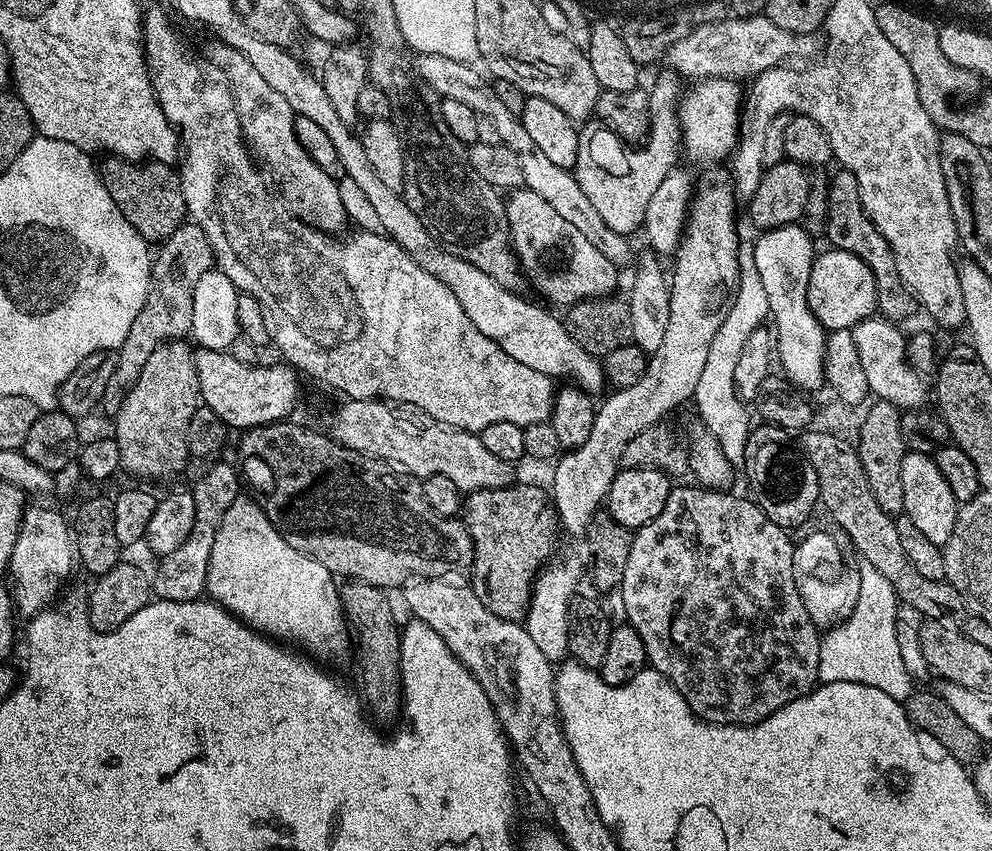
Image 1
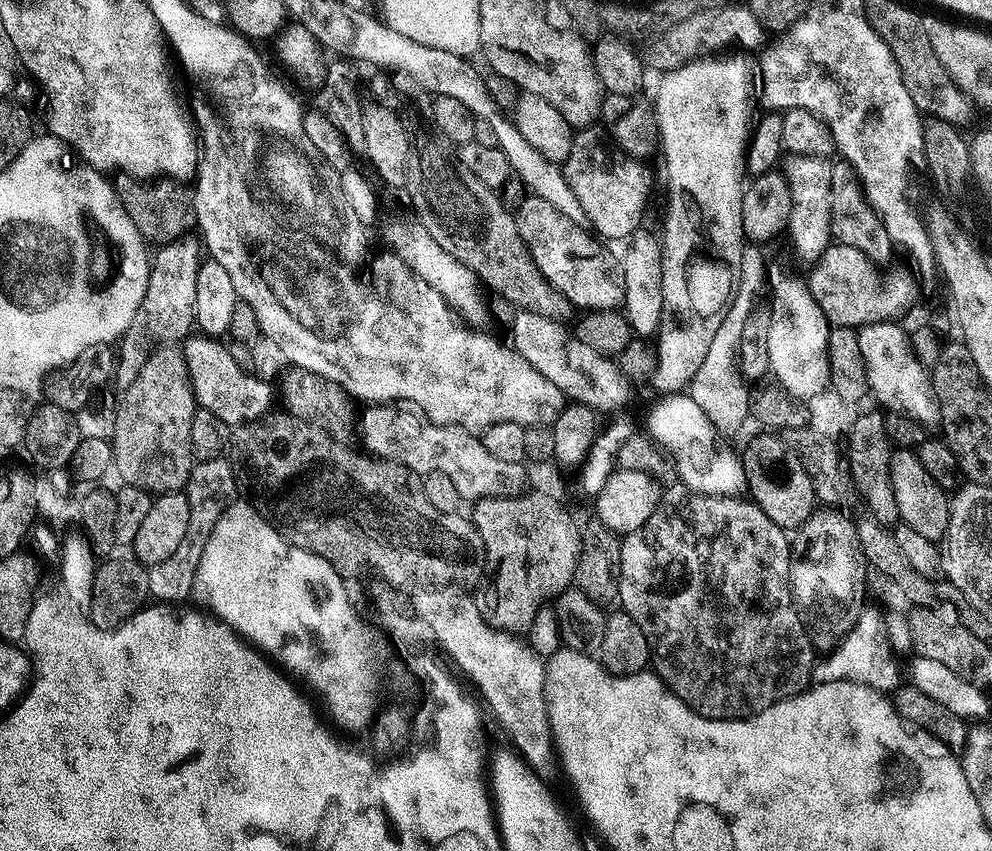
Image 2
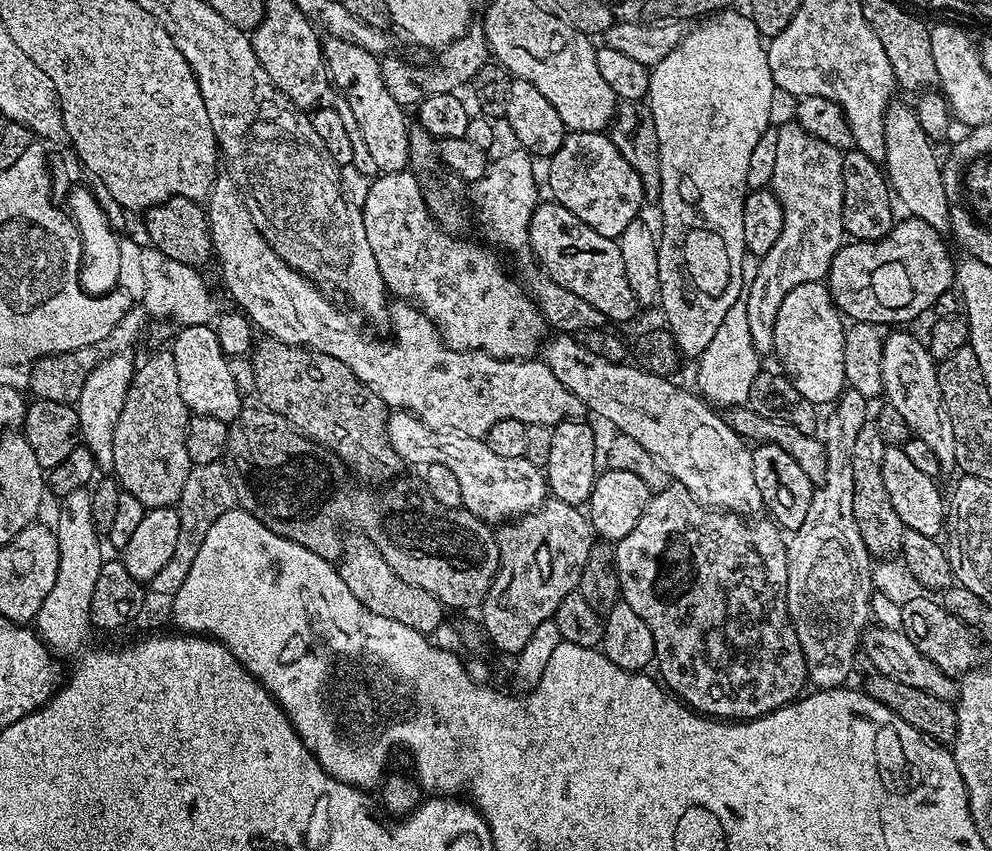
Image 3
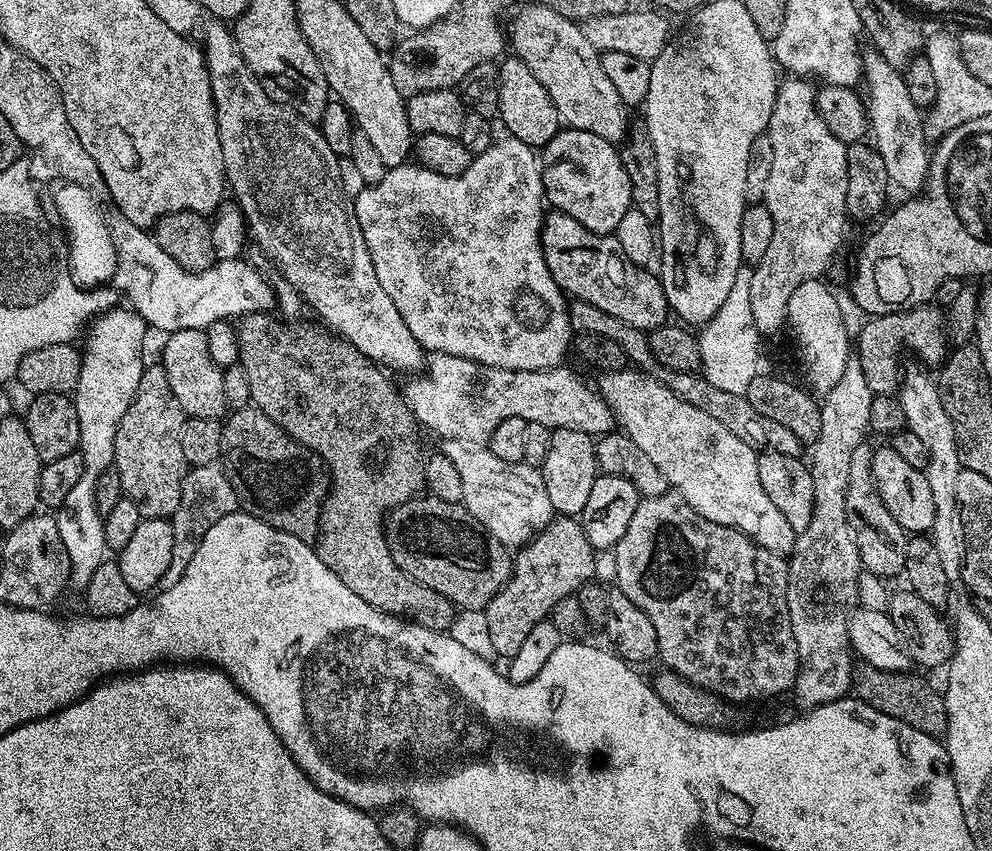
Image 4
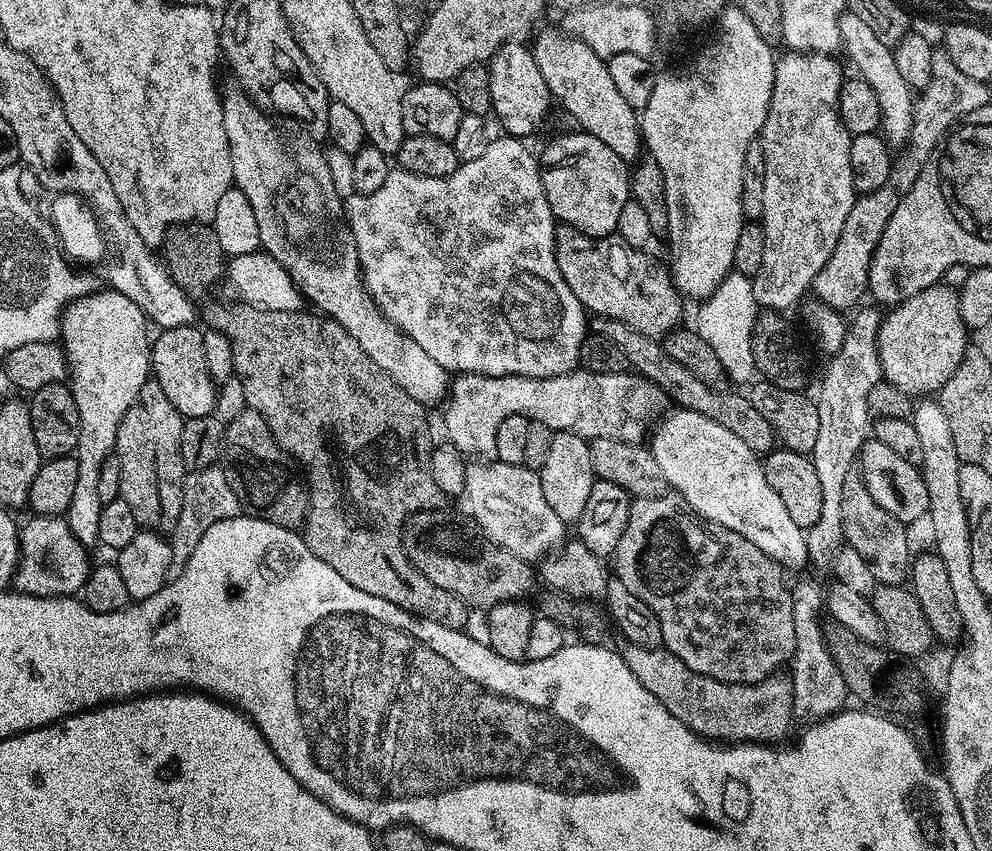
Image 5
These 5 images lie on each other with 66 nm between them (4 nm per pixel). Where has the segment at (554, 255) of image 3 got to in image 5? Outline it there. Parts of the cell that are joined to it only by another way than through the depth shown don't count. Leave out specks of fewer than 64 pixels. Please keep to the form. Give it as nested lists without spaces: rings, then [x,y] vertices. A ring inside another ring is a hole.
[[[560,224],[556,230],[558,268],[580,305],[596,316],[614,318],[642,330],[642,334],[663,338],[676,331],[684,308],[671,271],[648,254],[630,247],[616,234],[587,236],[569,224]]]

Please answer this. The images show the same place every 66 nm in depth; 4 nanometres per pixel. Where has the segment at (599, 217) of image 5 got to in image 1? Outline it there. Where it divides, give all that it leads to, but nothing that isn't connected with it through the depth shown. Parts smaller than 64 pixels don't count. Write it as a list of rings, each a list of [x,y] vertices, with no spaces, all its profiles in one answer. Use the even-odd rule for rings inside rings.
[[[668,104],[661,108],[659,105],[655,109],[654,140],[655,136],[656,144],[635,148],[625,144],[603,126],[580,132],[574,169],[578,186],[606,226],[620,236],[628,238],[632,236],[631,232],[639,233],[643,229],[650,198],[654,198],[658,186],[662,186],[664,179],[677,167],[676,155],[681,155],[682,148],[678,143],[678,124],[674,119],[673,105],[672,108]]]

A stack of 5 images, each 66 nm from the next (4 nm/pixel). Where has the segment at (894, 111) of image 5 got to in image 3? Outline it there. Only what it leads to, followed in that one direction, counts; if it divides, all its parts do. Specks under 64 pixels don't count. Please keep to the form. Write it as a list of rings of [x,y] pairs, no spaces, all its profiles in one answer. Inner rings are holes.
[[[899,102],[888,106],[884,116],[884,159],[887,181],[895,199],[904,203],[909,217],[921,220],[937,230],[949,227],[948,199],[941,161],[936,160],[936,152],[932,149],[933,141],[918,126],[918,118],[911,107],[903,108]]]

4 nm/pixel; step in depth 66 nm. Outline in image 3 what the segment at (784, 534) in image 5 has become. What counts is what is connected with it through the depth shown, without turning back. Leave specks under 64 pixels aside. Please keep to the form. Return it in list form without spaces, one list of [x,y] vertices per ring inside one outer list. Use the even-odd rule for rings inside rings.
[[[556,334],[553,337],[553,340],[551,337],[543,345],[542,359],[550,366],[550,370],[554,370],[554,378],[558,378],[566,390],[573,392],[589,413],[597,412],[602,419],[609,420],[616,427],[615,431],[619,435],[634,438],[634,442],[646,446],[646,450],[650,450],[650,454],[667,468],[673,481],[686,486],[696,501],[706,508],[733,512],[745,518],[755,517],[765,511],[762,494],[758,494],[758,485],[754,483],[752,448],[744,437],[728,425],[727,419],[713,405],[701,399],[695,391],[687,392],[671,384],[673,381],[669,377],[655,376],[635,363],[609,364],[606,358],[590,354],[590,350],[586,350],[584,343],[575,335]]]

